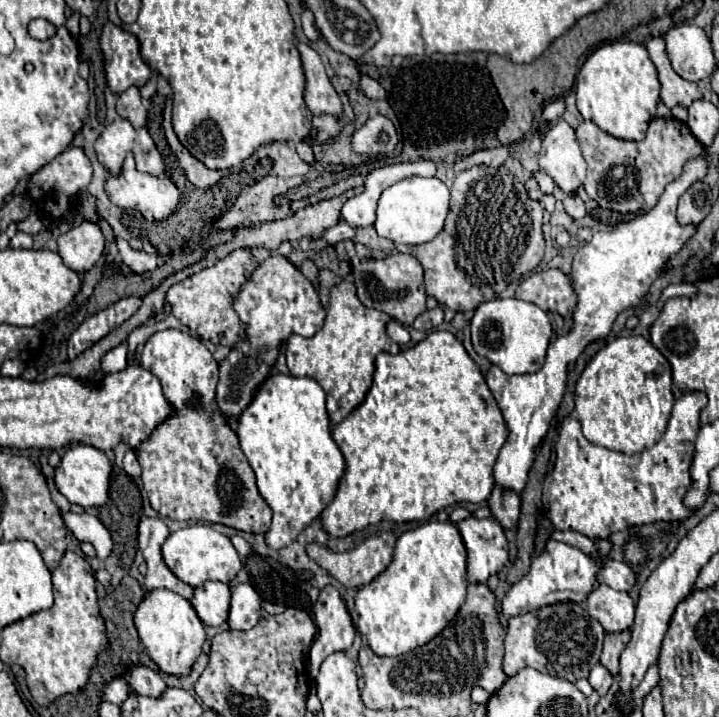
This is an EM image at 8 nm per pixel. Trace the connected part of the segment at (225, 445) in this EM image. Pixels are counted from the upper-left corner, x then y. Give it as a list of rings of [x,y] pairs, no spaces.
[[[161,329],[149,337],[143,347],[139,365],[151,371],[163,387],[167,403],[171,403],[171,415],[155,427],[155,431],[135,447],[135,455],[143,469],[143,487],[149,497],[151,507],[161,515],[175,521],[203,521],[203,523],[221,523],[245,533],[267,533],[271,527],[273,511],[261,497],[255,473],[241,451],[239,439],[231,429],[227,417],[219,411],[217,405],[217,381],[219,381],[219,363],[213,359],[211,351],[193,335],[181,329]]]

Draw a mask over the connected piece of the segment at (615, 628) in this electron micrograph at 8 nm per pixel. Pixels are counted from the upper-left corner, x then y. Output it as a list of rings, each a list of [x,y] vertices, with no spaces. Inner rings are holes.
[[[597,585],[587,597],[587,611],[607,633],[619,633],[631,627],[635,619],[635,603],[625,591],[615,591],[607,585]]]

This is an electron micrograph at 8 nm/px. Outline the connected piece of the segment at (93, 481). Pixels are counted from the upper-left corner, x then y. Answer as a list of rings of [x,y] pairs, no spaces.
[[[75,443],[69,445],[61,457],[59,467],[55,469],[55,485],[61,495],[69,499],[69,503],[77,503],[81,507],[101,507],[107,501],[109,491],[109,475],[111,475],[111,461],[107,455],[91,445]]]

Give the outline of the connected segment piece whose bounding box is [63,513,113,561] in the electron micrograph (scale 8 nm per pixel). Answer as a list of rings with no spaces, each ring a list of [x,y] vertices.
[[[65,513],[63,519],[65,519],[65,525],[71,529],[71,533],[79,541],[87,541],[87,543],[91,543],[95,547],[97,559],[105,561],[111,555],[111,547],[113,547],[111,535],[97,517],[89,515],[89,513],[81,513],[81,515]]]

